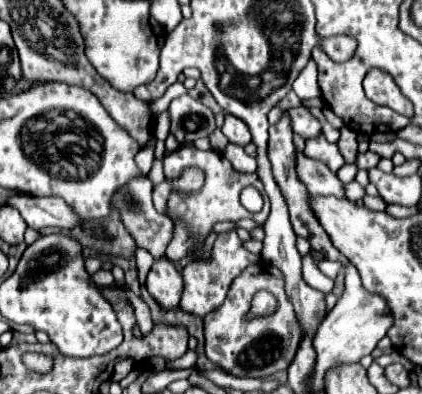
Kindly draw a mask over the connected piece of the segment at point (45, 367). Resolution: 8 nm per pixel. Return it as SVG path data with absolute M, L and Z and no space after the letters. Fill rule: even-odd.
M25 354L23 360L25 360L25 364L29 364L29 366L31 366L33 370L37 370L37 372L49 372L49 368L51 368L51 360L49 360L47 356Z

